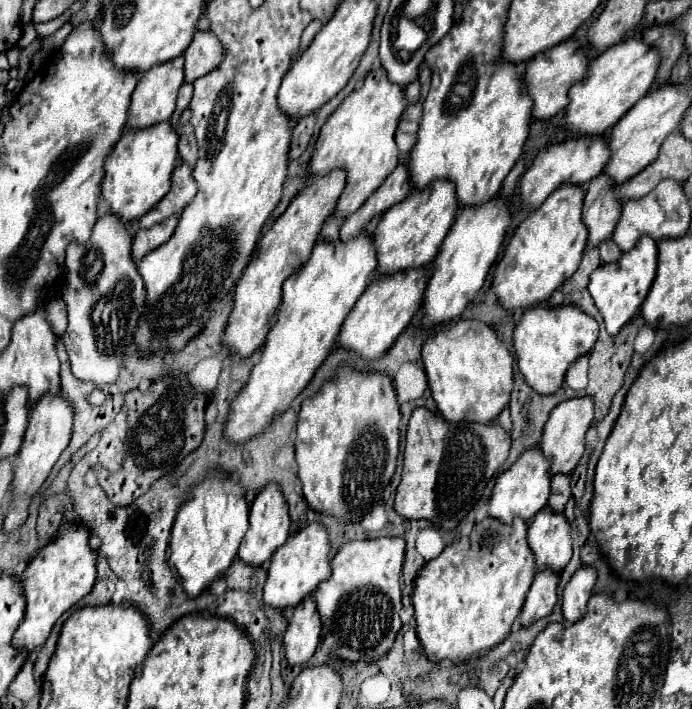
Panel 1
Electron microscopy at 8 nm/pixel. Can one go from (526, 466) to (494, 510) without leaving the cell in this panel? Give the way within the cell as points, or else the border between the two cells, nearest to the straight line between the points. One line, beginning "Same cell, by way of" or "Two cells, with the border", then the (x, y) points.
Same cell, by way of (507, 488)

